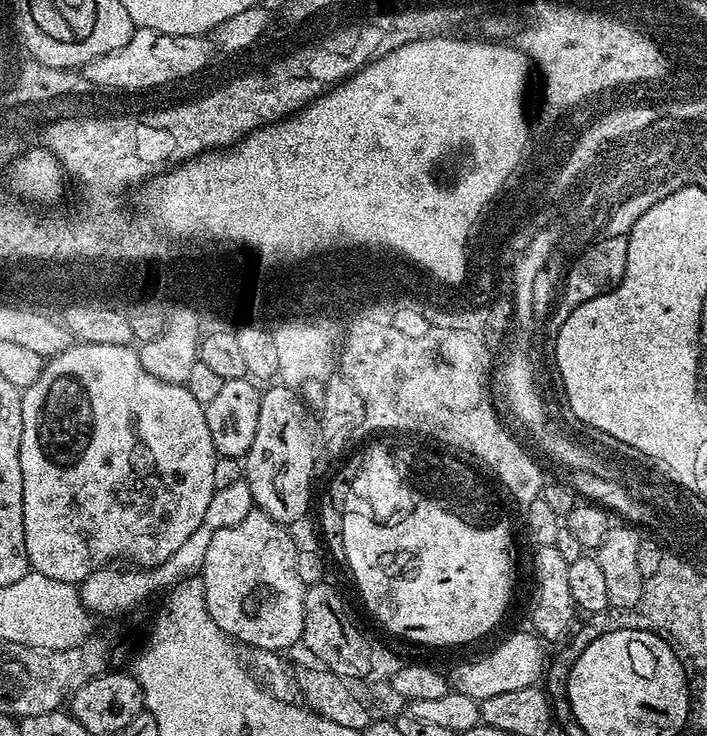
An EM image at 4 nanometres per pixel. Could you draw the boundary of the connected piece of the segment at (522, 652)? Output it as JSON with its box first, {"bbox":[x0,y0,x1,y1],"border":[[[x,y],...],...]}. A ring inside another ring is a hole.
{"bbox":[450,631,546,702],"border":[[[531,631],[516,632],[513,636],[506,637],[493,652],[458,665],[450,672],[451,687],[479,702],[494,698],[494,694],[506,694],[506,690],[522,690],[526,686],[536,684],[546,668],[543,647],[545,648],[545,645],[540,637]]]}

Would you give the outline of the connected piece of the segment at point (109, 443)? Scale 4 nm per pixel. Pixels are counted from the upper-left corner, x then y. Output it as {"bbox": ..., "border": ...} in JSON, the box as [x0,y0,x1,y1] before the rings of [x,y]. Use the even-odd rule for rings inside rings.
{"bbox":[20,343,218,586],"border":[[[73,343],[64,352],[51,357],[43,365],[40,377],[33,385],[23,389],[20,397],[22,406],[22,438],[20,439],[20,461],[22,462],[22,502],[24,503],[24,537],[28,567],[33,572],[58,582],[79,586],[92,572],[109,567],[113,562],[133,560],[141,569],[157,568],[166,558],[194,534],[204,527],[206,506],[216,491],[214,466],[218,457],[214,442],[210,438],[210,426],[204,417],[205,405],[195,400],[194,395],[183,383],[168,383],[156,380],[143,369],[135,347],[106,346],[105,344]]]}

